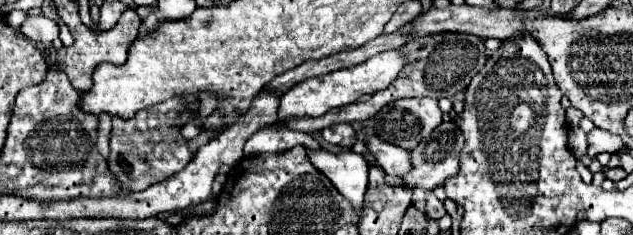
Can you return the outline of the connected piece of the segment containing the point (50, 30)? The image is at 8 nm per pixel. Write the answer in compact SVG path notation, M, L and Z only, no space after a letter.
M29 16L19 32L33 42L53 42L59 36L59 26L45 16Z

